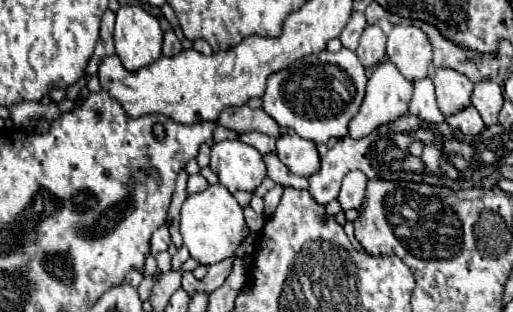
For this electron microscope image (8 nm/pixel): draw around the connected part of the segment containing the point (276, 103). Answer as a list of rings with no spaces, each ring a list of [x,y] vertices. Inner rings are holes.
[[[322,50],[272,74],[262,96],[262,110],[274,118],[278,126],[316,144],[328,142],[330,138],[344,138],[350,118],[354,118],[362,104],[366,82],[366,70],[352,50]]]

